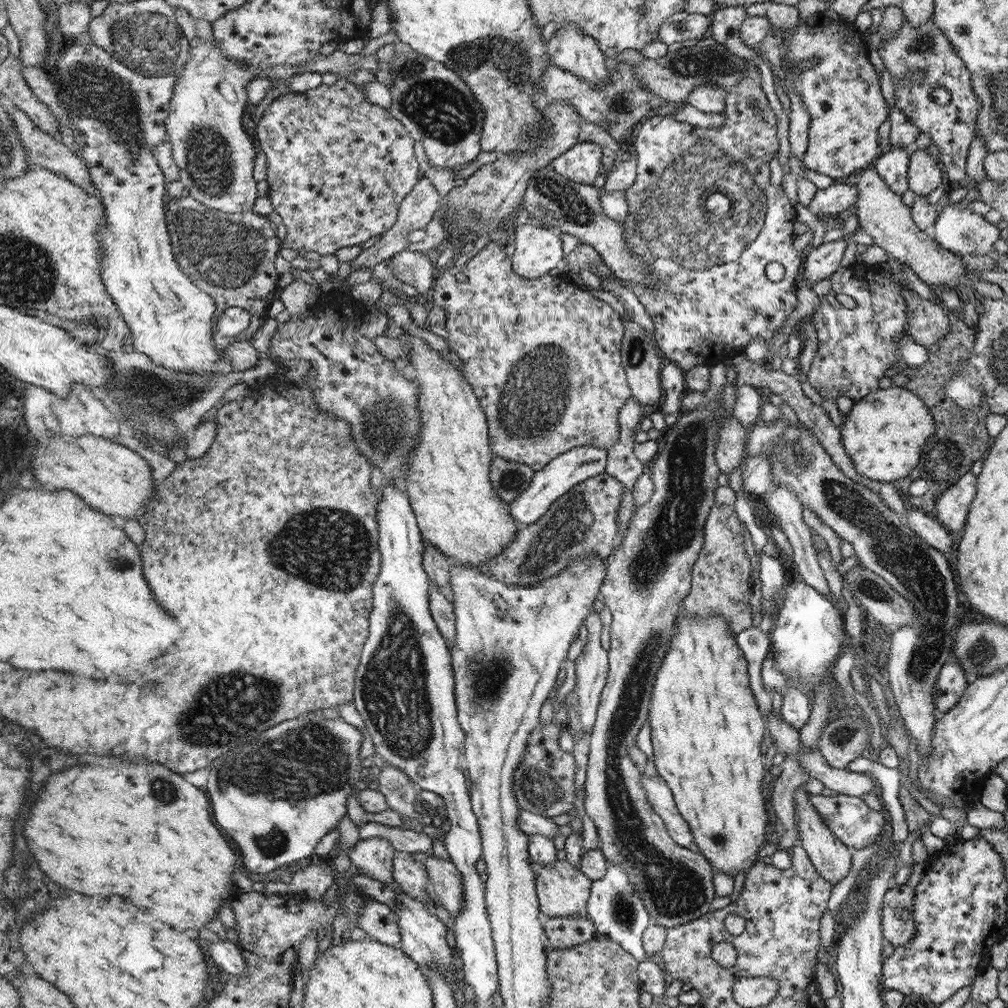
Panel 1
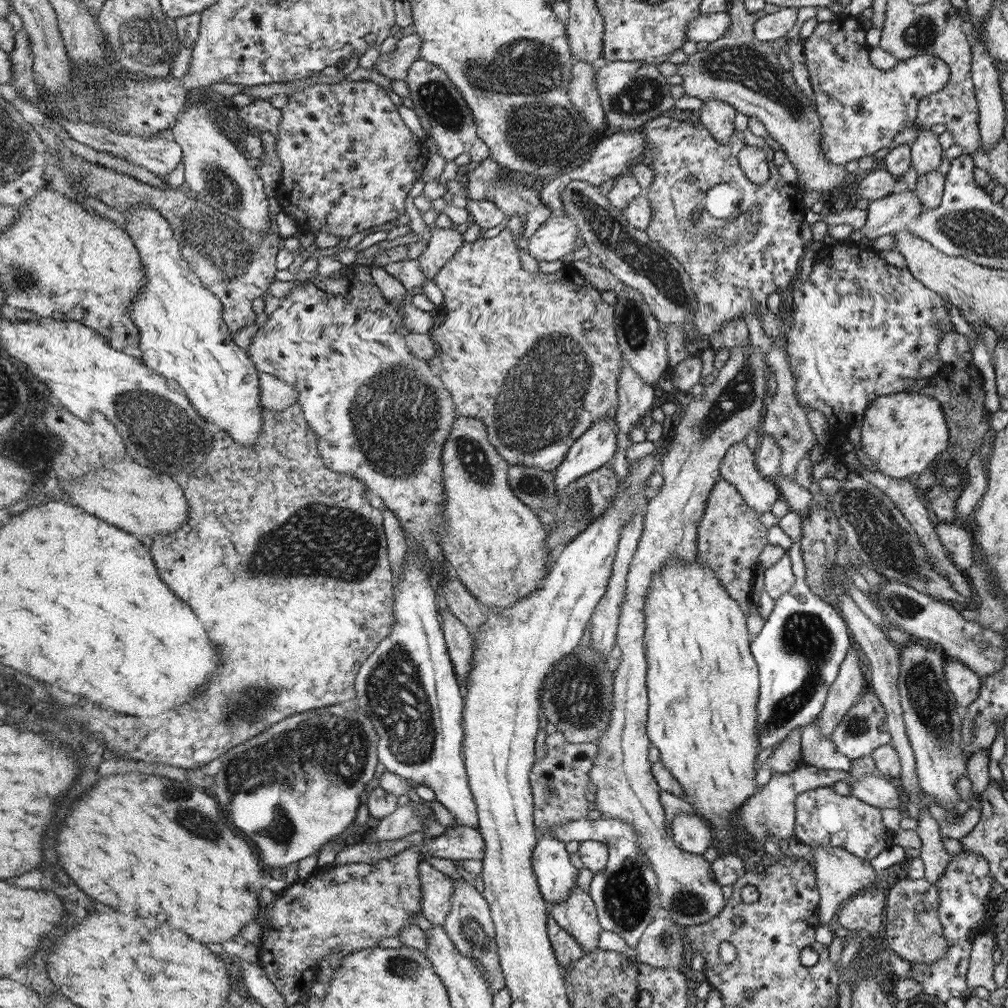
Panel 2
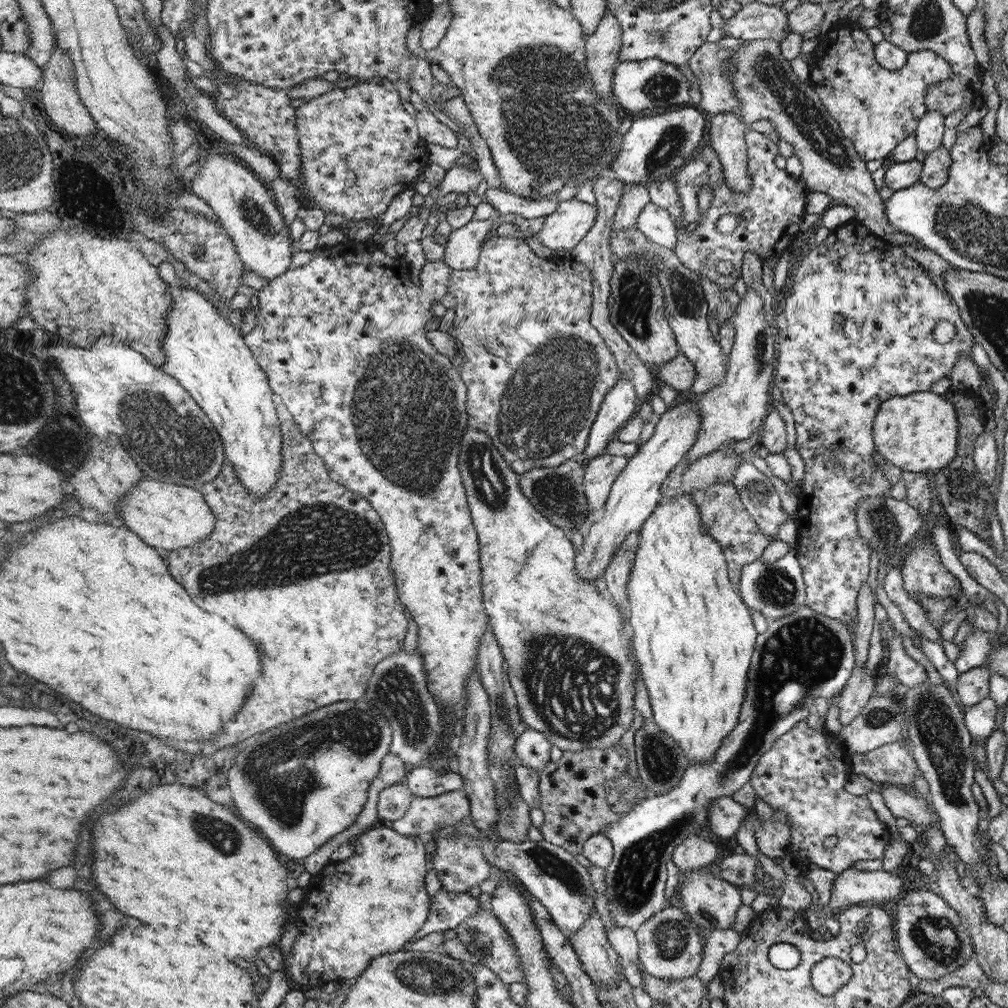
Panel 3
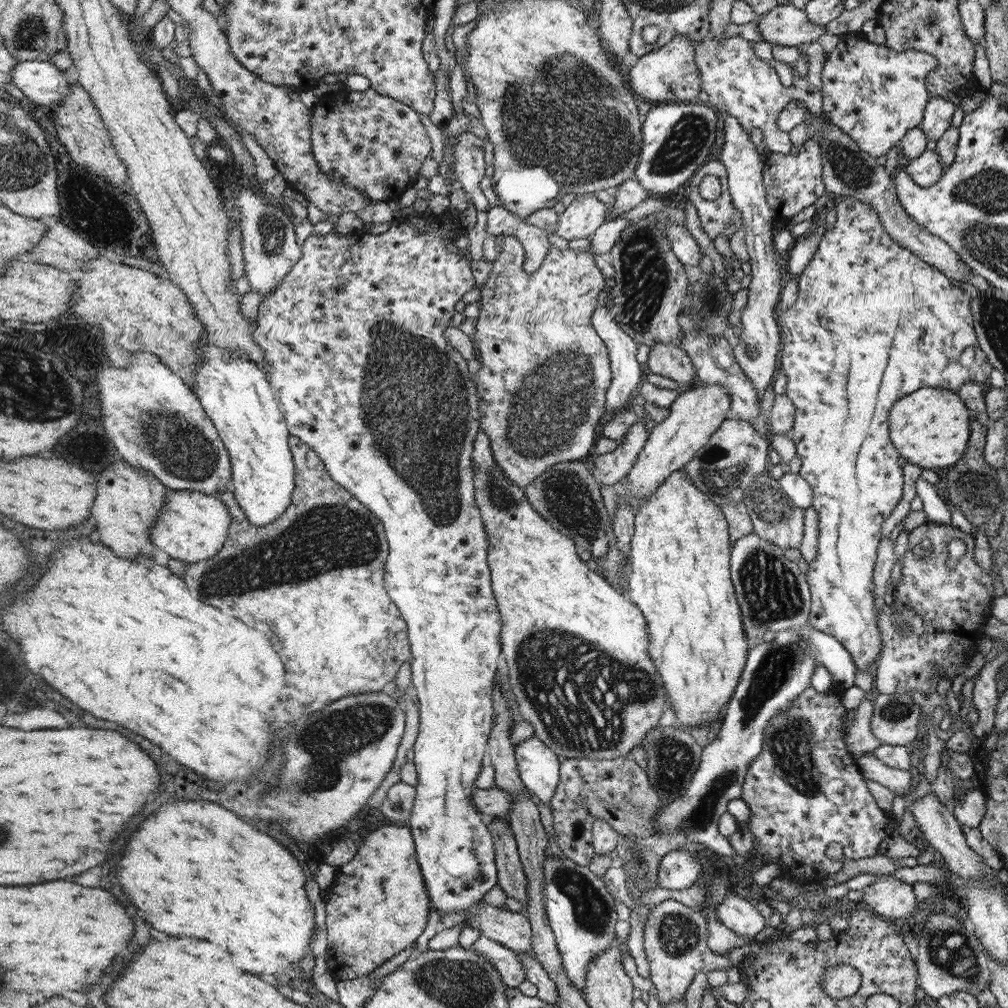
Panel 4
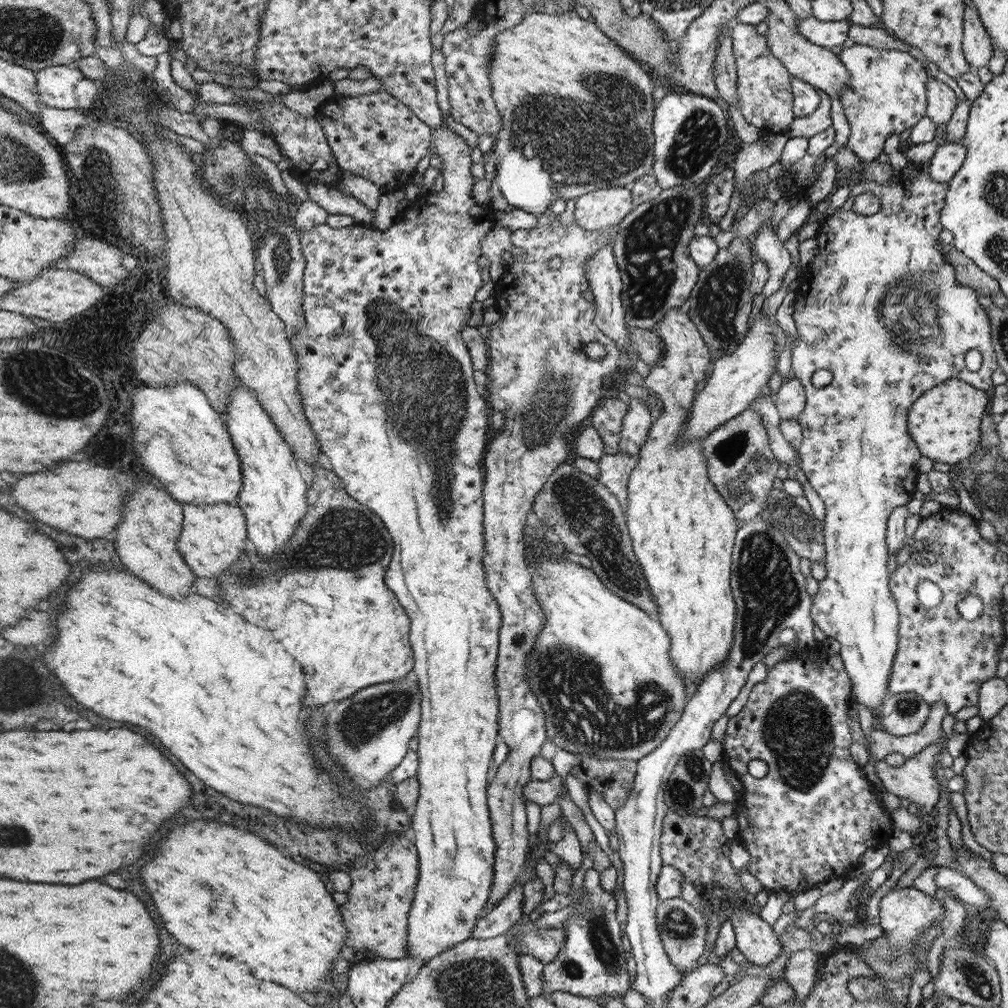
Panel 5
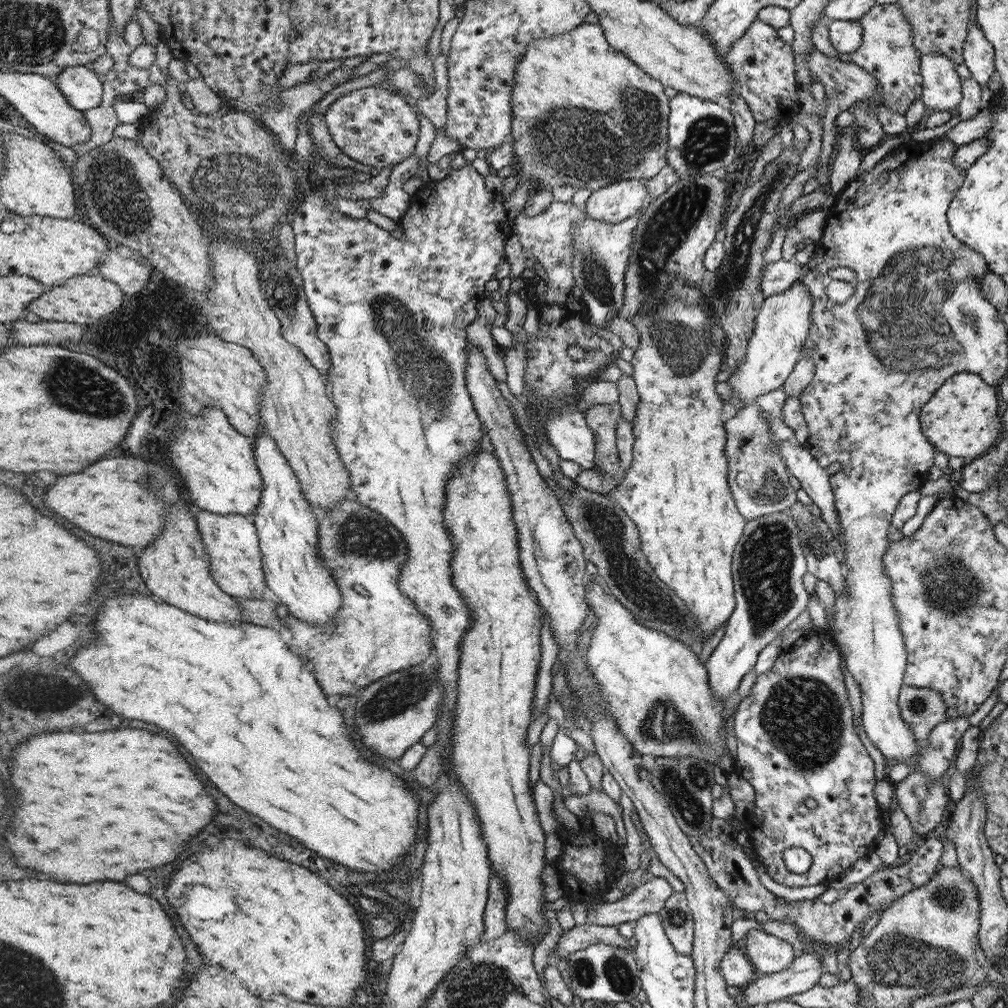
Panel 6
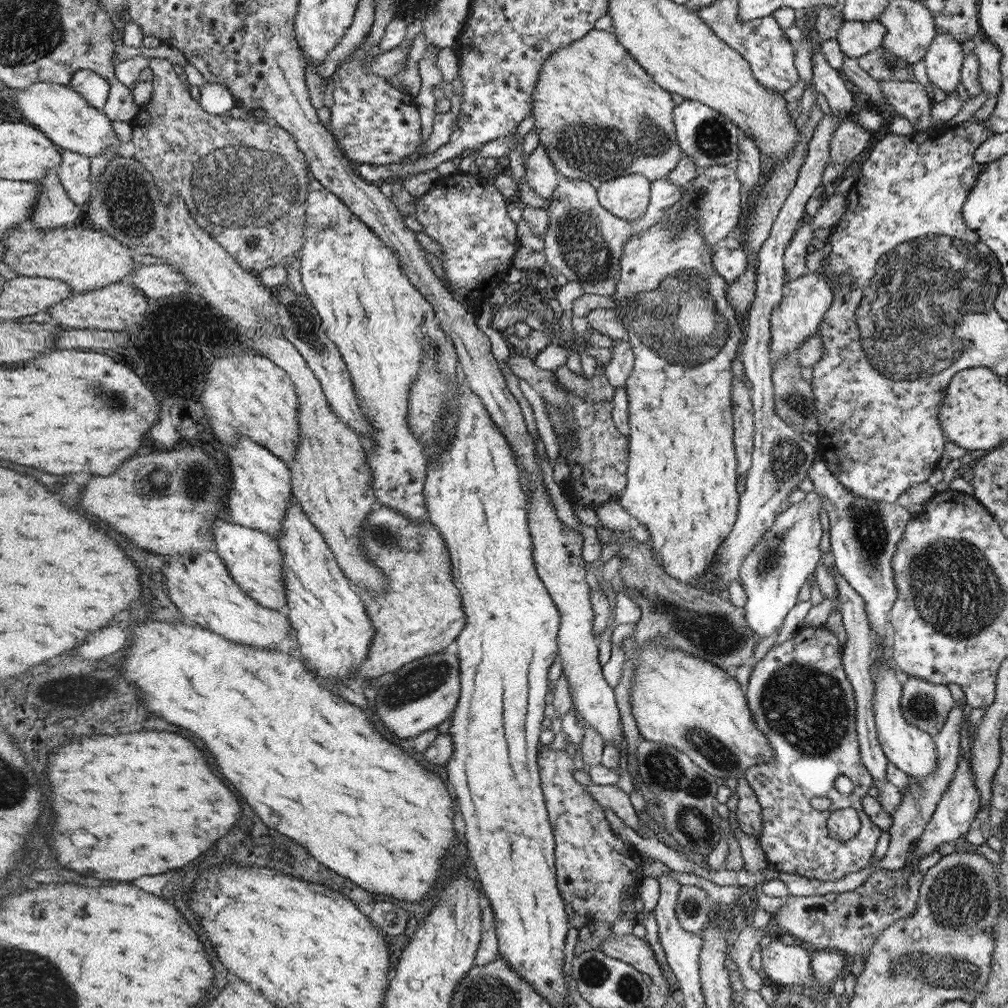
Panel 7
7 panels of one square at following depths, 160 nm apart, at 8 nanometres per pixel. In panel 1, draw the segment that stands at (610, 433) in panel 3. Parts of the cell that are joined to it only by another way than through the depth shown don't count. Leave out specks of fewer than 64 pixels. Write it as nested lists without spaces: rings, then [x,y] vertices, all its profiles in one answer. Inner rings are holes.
[[[580,446],[554,458],[546,468],[537,471],[527,488],[509,503],[510,514],[520,526],[536,522],[544,516],[557,498],[566,494],[576,485],[580,486],[586,479],[604,473],[606,462],[608,462],[607,450],[598,448],[598,446]]]

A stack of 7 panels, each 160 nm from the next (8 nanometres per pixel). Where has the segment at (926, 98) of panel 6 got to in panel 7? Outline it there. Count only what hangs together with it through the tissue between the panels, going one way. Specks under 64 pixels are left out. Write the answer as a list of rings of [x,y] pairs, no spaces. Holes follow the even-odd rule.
[[[948,33],[937,34],[924,55],[928,78],[946,94],[960,88],[961,68],[965,58],[963,43]]]

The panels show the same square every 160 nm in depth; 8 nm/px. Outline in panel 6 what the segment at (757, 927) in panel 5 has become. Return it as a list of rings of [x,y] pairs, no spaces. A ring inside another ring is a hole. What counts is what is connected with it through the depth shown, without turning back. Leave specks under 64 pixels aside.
[[[750,930],[743,941],[746,942],[745,955],[757,975],[780,972],[788,968],[797,957],[792,945],[763,930]]]

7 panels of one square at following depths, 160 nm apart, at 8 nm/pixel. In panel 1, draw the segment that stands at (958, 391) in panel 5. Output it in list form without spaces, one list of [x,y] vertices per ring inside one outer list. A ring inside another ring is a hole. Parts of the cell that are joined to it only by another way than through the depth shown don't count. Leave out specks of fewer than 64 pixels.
[[[894,385],[873,391],[861,398],[844,417],[840,442],[862,475],[878,482],[895,484],[916,468],[924,444],[934,434],[934,420],[920,398],[907,389]]]

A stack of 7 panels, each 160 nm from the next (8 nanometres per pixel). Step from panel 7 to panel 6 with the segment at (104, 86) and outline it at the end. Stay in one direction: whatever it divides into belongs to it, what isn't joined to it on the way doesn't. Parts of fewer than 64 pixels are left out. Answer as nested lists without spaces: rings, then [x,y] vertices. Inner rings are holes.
[[[89,66],[65,68],[53,80],[70,106],[82,112],[100,107],[104,100],[104,82]]]

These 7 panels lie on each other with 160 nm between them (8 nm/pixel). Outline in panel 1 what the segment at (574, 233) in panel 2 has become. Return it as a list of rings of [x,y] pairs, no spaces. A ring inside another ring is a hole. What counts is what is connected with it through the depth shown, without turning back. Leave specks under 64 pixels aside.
[[[517,223],[510,243],[516,247],[511,256],[513,269],[521,277],[544,277],[563,261],[562,237],[556,230]]]

